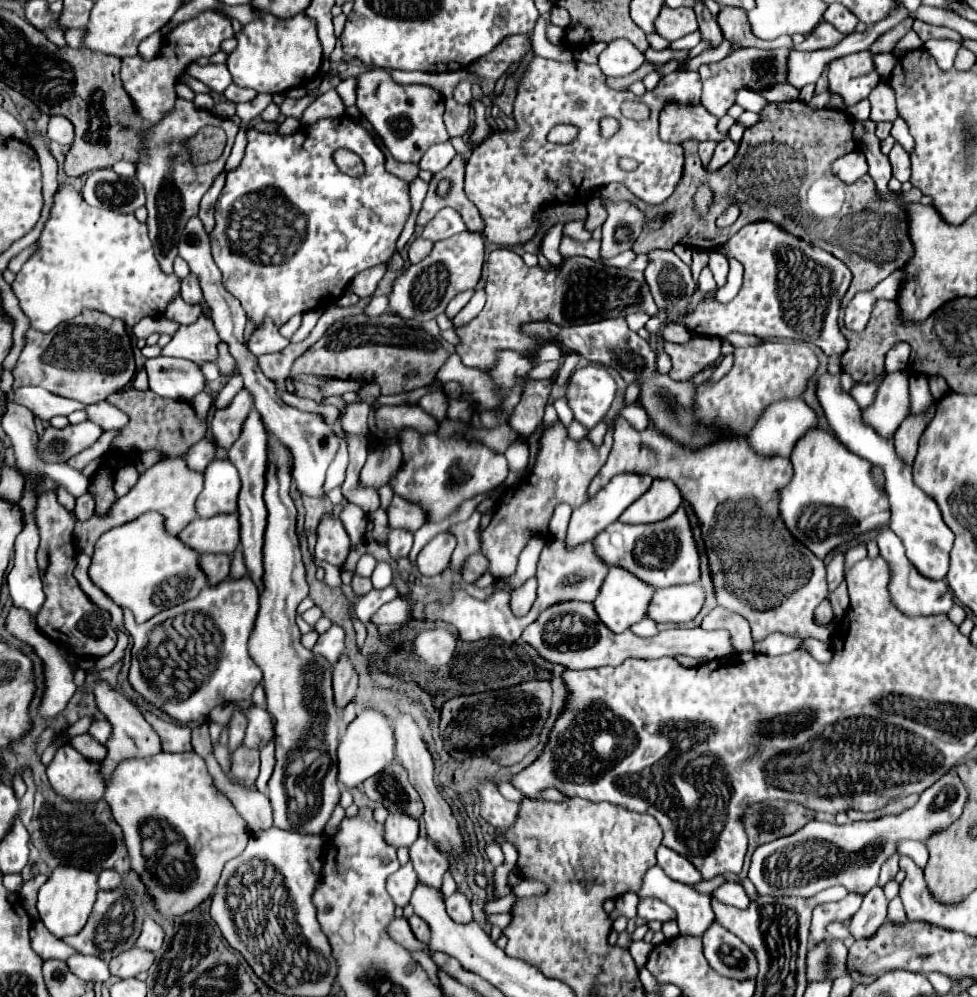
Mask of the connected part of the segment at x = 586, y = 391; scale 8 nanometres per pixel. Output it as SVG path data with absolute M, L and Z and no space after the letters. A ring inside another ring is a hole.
M588 364L570 376L566 400L574 418L586 428L594 428L606 416L614 394L616 382L606 368Z

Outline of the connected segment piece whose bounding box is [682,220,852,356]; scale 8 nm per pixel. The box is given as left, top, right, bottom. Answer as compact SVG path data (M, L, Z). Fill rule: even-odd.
M768 220L744 226L726 242L724 252L742 262L744 284L728 304L718 302L714 294L700 300L682 318L690 332L702 336L720 334L720 338L732 332L760 338L790 338L812 342L826 356L838 356L848 350L848 342L838 328L840 300L852 282L852 272L844 262Z

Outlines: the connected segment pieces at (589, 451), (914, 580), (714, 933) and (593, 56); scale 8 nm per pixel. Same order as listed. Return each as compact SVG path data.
M554 422L544 430L540 438L540 454L532 474L508 498L498 502L492 522L482 532L482 554L490 560L490 574L494 578L508 578L516 572L520 552L532 538L548 538L550 514L554 514L554 506L570 504L572 508L578 508L588 500L588 486L606 462L610 442L612 432L606 432L604 444L600 448L594 448L594 444L586 438L574 442L568 438L562 422Z
M882 528L876 536L878 548L880 548L880 556L886 560L886 564L890 566L890 584L888 584L888 592L890 598L894 602L894 606L906 614L908 618L918 618L918 616L934 616L934 614L946 614L952 604L954 604L954 596L948 588L948 584L944 580L930 580L926 576L922 576L914 564L906 558L906 550L902 546L902 542L898 540L898 536L890 530L890 528Z
M714 922L702 936L708 964L722 976L750 980L758 974L758 964L752 950L724 926Z
M594 42L578 52L578 60L586 62L586 64L598 64L598 56L604 48L606 48L606 42Z

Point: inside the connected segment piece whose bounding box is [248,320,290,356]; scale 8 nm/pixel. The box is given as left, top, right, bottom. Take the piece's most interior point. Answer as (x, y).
(266, 340)

